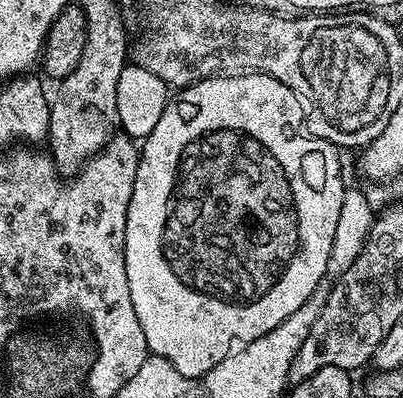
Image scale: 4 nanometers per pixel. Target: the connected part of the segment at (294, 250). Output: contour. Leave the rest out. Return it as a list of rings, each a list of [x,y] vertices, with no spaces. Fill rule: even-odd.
[[[236,73],[234,75],[216,75],[213,77],[206,77],[203,81],[199,81],[195,85],[189,85],[182,90],[177,96],[168,104],[161,119],[158,120],[157,125],[153,127],[153,131],[148,134],[141,145],[141,160],[139,163],[139,178],[135,184],[133,191],[133,199],[129,207],[129,215],[127,216],[127,265],[130,269],[130,278],[134,286],[135,307],[137,315],[140,317],[141,325],[146,331],[146,337],[149,340],[150,352],[157,357],[163,357],[167,361],[173,363],[175,367],[187,377],[204,377],[210,369],[217,367],[227,357],[230,357],[233,350],[240,343],[248,341],[256,341],[261,335],[265,335],[269,331],[273,331],[285,319],[293,316],[298,309],[302,309],[304,305],[312,300],[311,297],[319,289],[319,284],[323,281],[323,276],[327,273],[327,268],[332,268],[333,254],[335,252],[335,232],[337,231],[337,221],[341,215],[343,207],[343,194],[345,192],[345,184],[339,178],[339,168],[342,167],[343,161],[339,158],[340,150],[334,144],[330,145],[323,137],[306,137],[305,134],[299,133],[299,128],[303,125],[303,101],[304,98],[300,96],[296,90],[290,89],[288,85],[270,77],[267,73]]]

